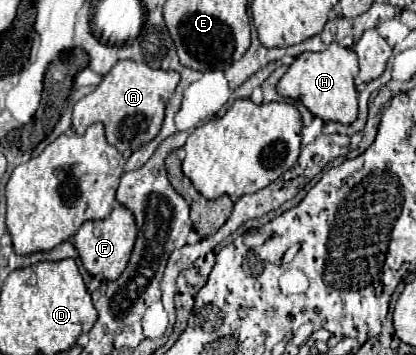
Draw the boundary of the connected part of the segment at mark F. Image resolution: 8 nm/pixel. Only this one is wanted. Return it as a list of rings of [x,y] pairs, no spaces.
[[[119,205],[113,209],[113,213],[107,219],[83,223],[73,237],[73,245],[79,251],[79,259],[91,277],[115,281],[129,263],[129,257],[131,257],[131,251],[135,245],[135,237],[137,237],[137,227],[135,227],[133,213],[127,207]]]

